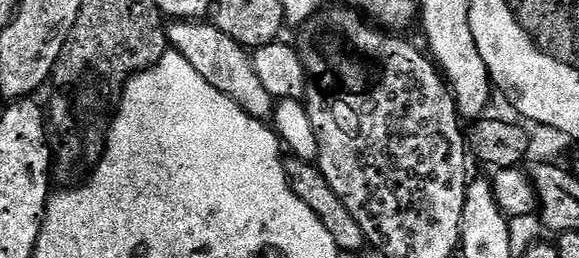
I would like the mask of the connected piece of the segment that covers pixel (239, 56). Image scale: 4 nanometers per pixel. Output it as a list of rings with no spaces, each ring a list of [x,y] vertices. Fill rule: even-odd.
[[[179,19],[169,23],[166,29],[169,45],[186,56],[186,60],[208,84],[218,88],[227,98],[232,98],[252,118],[265,121],[275,111],[276,100],[262,85],[247,47],[204,20]]]

